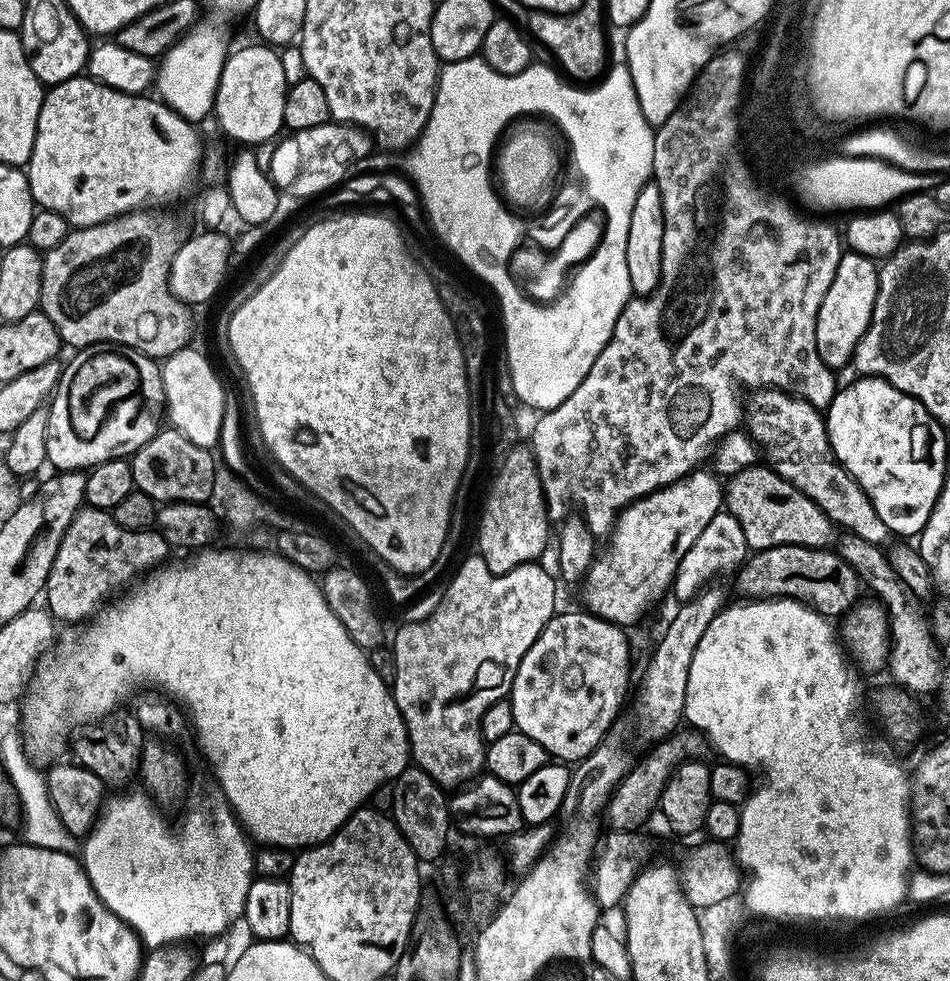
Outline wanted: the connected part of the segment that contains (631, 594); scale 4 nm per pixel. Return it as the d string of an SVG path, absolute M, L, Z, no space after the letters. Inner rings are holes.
M704 471L691 472L678 482L659 488L657 492L643 496L633 504L627 504L620 511L607 541L609 544L605 548L603 545L602 551L588 567L586 583L583 585L583 588L585 587L583 607L587 611L594 616L601 616L612 624L629 626L628 624L638 623L664 595L666 597L669 595L678 566L682 558L686 558L686 550L694 546L694 538L698 538L698 534L706 530L710 518L714 518L714 514L718 514L724 508L725 485L721 477L715 471Z

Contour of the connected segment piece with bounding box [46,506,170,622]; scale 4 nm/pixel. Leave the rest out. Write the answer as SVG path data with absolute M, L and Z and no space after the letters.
M81 507L58 546L58 554L54 554L46 585L46 607L57 621L85 621L111 597L108 595L115 588L123 589L163 565L169 559L168 552L170 546L159 530L135 532L122 527L111 511Z

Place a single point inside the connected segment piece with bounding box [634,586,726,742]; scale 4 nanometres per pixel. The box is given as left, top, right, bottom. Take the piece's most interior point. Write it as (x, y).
(660, 701)

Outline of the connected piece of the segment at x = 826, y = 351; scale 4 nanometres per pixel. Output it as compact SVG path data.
M851 250L845 251L838 262L838 270L834 274L834 282L830 282L830 290L826 290L826 298L822 298L822 310L818 310L818 354L822 354L822 362L833 370L848 368L854 350L866 334L866 326L870 326L870 314L874 310L874 298L878 294L877 261Z

